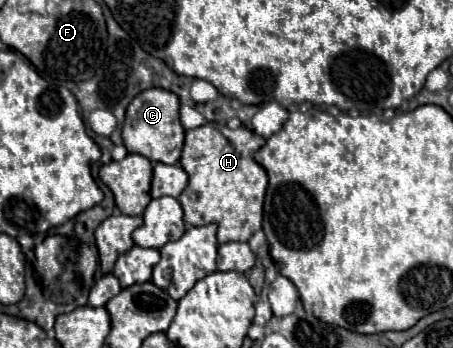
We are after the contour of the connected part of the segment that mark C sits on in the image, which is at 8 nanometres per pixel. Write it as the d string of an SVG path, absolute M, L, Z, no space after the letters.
M162 87L146 89L126 109L126 121L122 127L122 139L128 153L138 153L152 163L160 161L166 165L178 163L184 147L184 127L180 123L180 99L176 93Z

